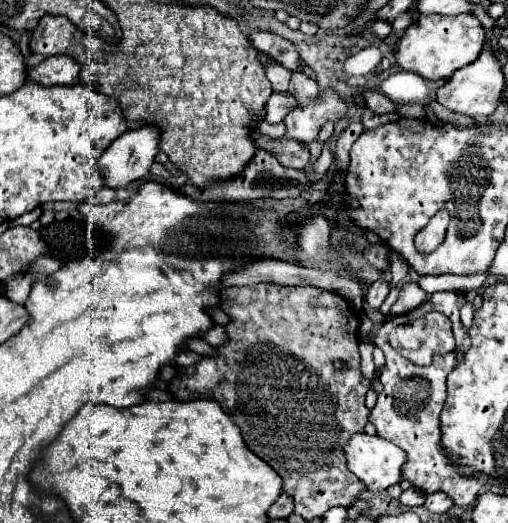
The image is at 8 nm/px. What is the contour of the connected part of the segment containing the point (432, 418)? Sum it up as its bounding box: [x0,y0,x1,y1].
[369,317,487,507]

